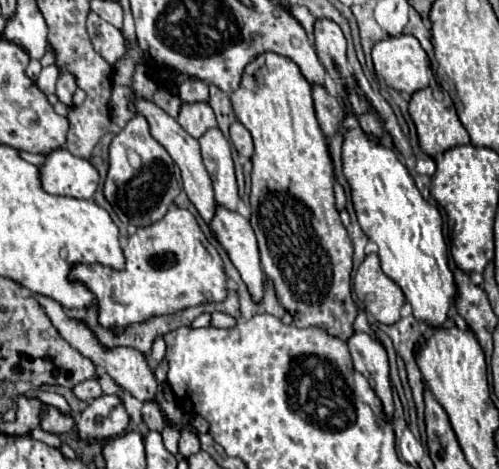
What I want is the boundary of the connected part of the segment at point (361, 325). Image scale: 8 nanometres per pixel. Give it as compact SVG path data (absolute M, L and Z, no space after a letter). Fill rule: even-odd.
M360 311L360 313L356 315L352 327L354 327L354 331L364 331L364 333L368 333L371 337L378 340L374 332L371 330L370 325L368 325L368 319L366 319L366 313L364 313L364 311Z

